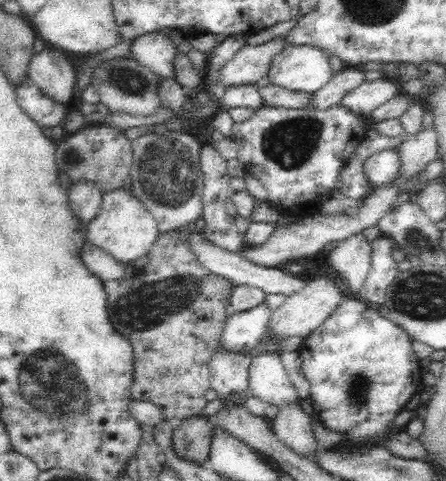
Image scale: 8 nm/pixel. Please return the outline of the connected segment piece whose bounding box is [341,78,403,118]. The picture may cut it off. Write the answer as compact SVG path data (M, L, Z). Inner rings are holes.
M381 78L374 82L364 82L352 92L342 98L341 105L351 110L354 114L370 118L371 112L380 104L392 100L394 96L402 93L401 85L390 79Z

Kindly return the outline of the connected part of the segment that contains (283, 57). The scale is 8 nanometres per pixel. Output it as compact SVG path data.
M309 45L287 46L270 64L268 81L286 90L310 93L324 88L334 76L329 56Z

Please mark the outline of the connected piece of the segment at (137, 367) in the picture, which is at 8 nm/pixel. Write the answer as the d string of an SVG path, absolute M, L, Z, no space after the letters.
M174 229L168 232L159 233L156 242L154 242L148 254L149 261L145 264L142 271L138 272L132 278L128 278L128 280L122 278L103 281L104 290L106 290L106 308L111 325L116 329L118 334L121 334L130 341L131 348L133 349L133 381L129 388L130 396L134 400L155 404L159 407L160 412L166 421L169 421L171 418L180 418L180 420L184 420L199 414L208 403L205 397L206 391L211 388L210 369L208 364L210 364L210 358L212 358L214 350L219 346L220 337L228 318L226 317L226 306L230 303L230 294L232 294L231 288L233 287L233 284L227 278L218 276L217 274L206 270L206 268L198 262L198 259L191 253L189 246L187 246L187 242L183 240L184 234L185 232L182 231L182 229L180 232L177 232L177 229Z

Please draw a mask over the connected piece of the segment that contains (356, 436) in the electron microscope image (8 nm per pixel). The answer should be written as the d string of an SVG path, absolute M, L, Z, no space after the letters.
M348 297L338 308L304 338L298 348L301 369L310 383L310 400L318 421L330 430L346 434L340 445L378 445L382 437L400 430L392 423L398 413L406 410L413 394L420 391L424 369L412 349L411 336L392 319L386 318L366 301Z

